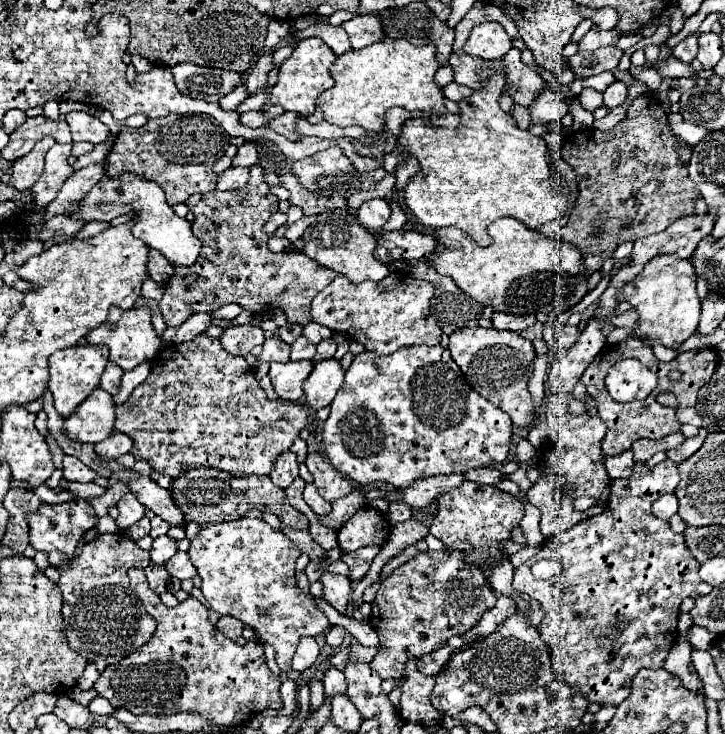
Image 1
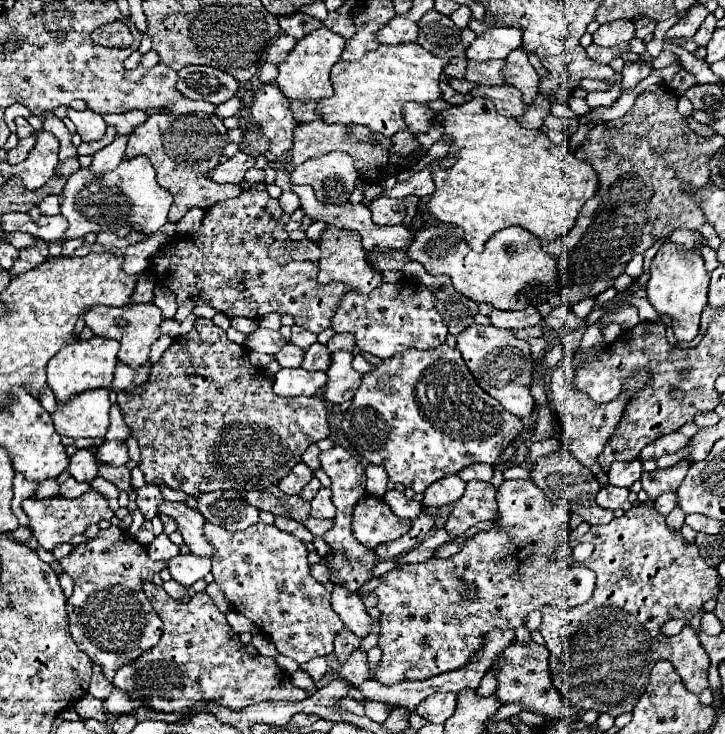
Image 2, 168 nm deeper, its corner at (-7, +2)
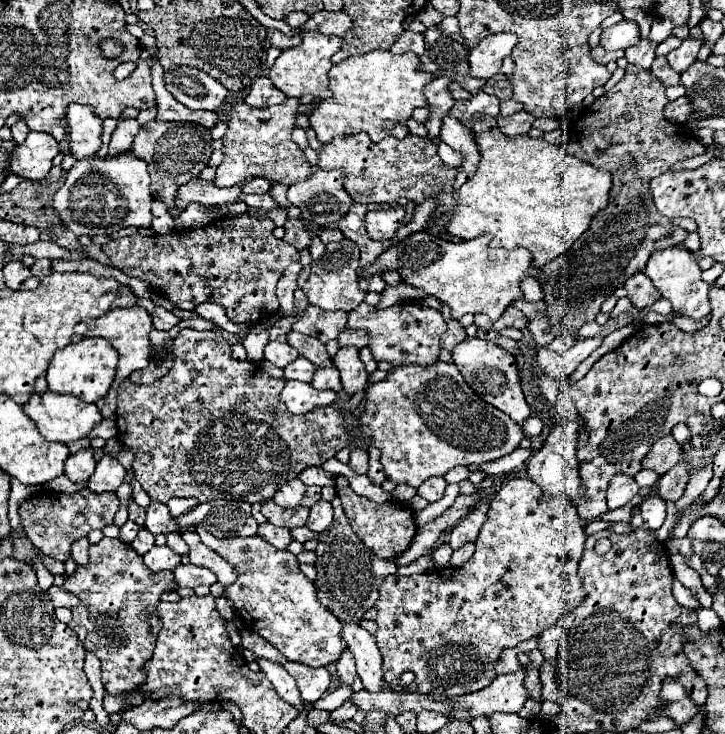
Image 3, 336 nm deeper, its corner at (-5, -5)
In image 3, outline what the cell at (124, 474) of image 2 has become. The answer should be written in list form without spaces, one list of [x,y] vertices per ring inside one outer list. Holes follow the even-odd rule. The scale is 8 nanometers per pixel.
[[[133,497],[129,499],[127,509],[129,509],[129,519],[131,519],[131,521],[135,521],[139,527],[143,527],[143,525],[145,525],[145,509],[143,509],[143,507],[139,507],[139,505],[135,503],[135,499],[133,499]]]

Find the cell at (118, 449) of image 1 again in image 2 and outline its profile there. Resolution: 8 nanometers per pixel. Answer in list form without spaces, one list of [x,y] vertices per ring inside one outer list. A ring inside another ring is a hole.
[[[111,440],[111,442],[103,442],[103,446],[97,448],[97,460],[101,464],[109,464],[109,466],[125,466],[129,456],[127,456],[127,446],[123,440]]]

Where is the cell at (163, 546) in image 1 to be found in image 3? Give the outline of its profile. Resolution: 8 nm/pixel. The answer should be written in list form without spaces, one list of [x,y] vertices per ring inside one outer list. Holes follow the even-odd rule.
[[[167,545],[163,547],[153,547],[149,553],[143,555],[145,559],[145,565],[151,569],[151,571],[163,571],[163,569],[175,569],[179,563],[181,563],[181,557],[177,553],[173,553]]]

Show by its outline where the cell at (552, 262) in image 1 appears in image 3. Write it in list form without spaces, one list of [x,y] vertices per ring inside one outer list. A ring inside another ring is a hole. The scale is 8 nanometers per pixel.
[[[427,231],[409,235],[399,245],[391,245],[375,265],[367,267],[361,275],[383,273],[387,269],[399,271],[401,279],[413,287],[423,289],[427,295],[437,297],[439,301],[451,307],[453,319],[459,319],[465,313],[485,313],[489,319],[497,321],[503,311],[517,299],[523,297],[521,281],[531,269],[533,257],[523,247],[515,249],[491,249],[477,247],[477,241],[459,241],[451,243],[439,239]]]

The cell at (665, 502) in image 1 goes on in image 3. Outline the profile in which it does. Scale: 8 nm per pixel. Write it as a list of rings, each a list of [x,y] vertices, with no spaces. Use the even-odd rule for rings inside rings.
[[[647,497],[643,499],[643,503],[639,505],[643,521],[649,525],[649,529],[659,529],[663,525],[665,519],[665,501],[655,497]]]

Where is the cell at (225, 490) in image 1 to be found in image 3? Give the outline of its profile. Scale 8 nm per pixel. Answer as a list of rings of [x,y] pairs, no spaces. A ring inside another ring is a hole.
[[[263,501],[261,513],[267,517],[269,523],[273,523],[277,527],[289,527],[289,529],[305,525],[305,521],[309,517],[309,509],[305,509],[305,507],[285,509],[285,507],[279,507],[273,501]]]

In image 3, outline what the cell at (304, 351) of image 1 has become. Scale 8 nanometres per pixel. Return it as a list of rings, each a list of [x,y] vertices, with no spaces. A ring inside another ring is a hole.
[[[319,367],[315,369],[315,375],[313,375],[313,381],[311,385],[315,389],[333,389],[333,391],[341,391],[341,381],[339,381],[339,371],[333,367]]]

